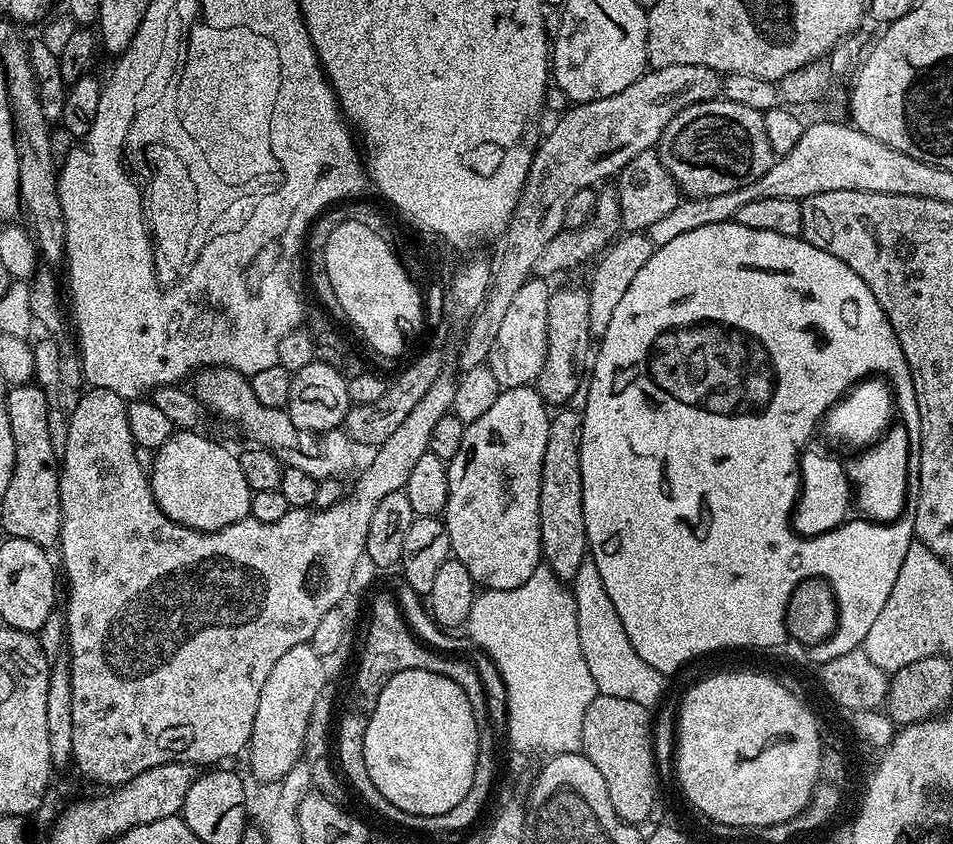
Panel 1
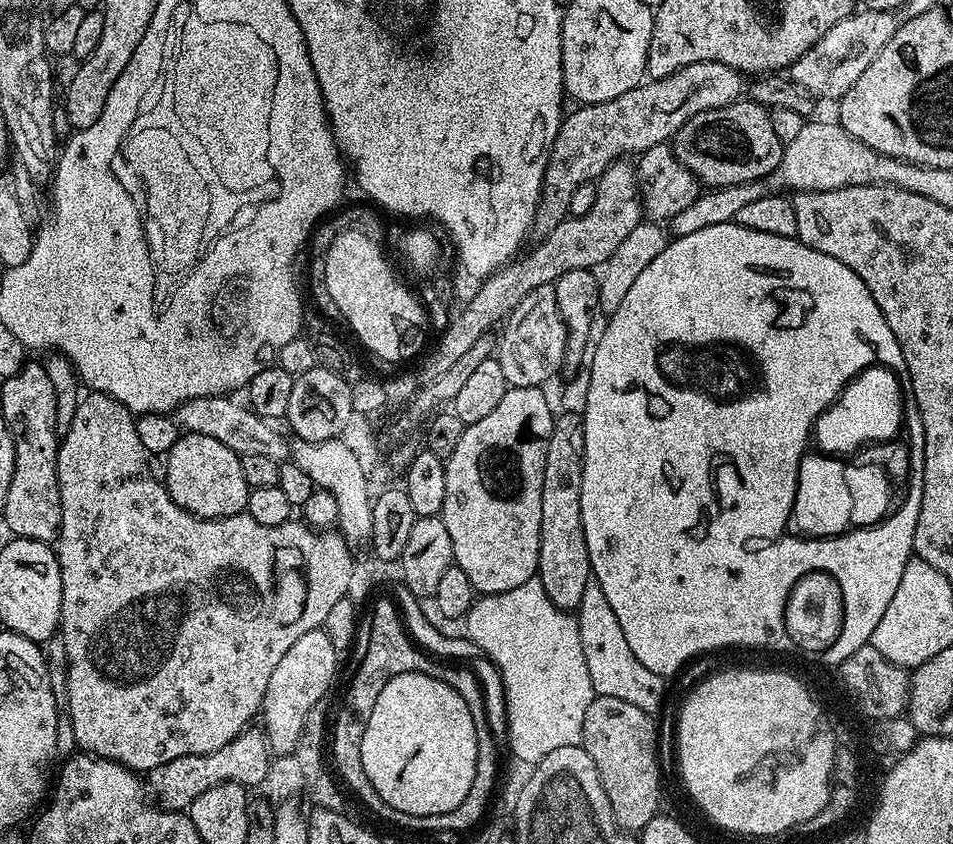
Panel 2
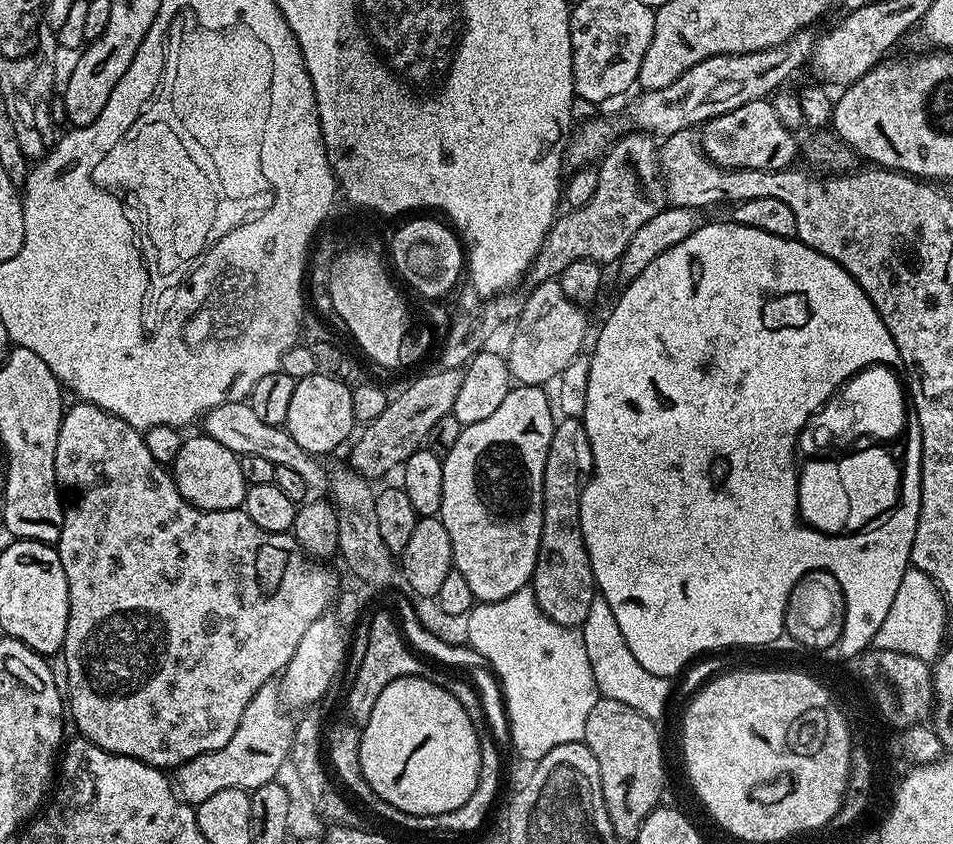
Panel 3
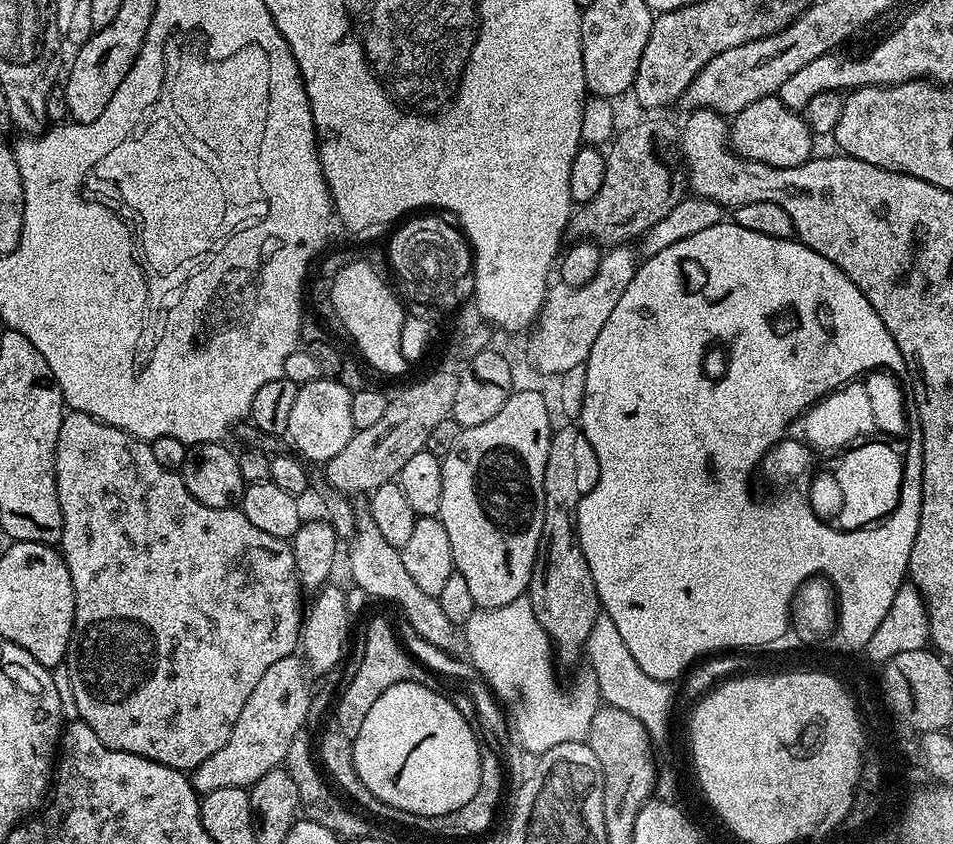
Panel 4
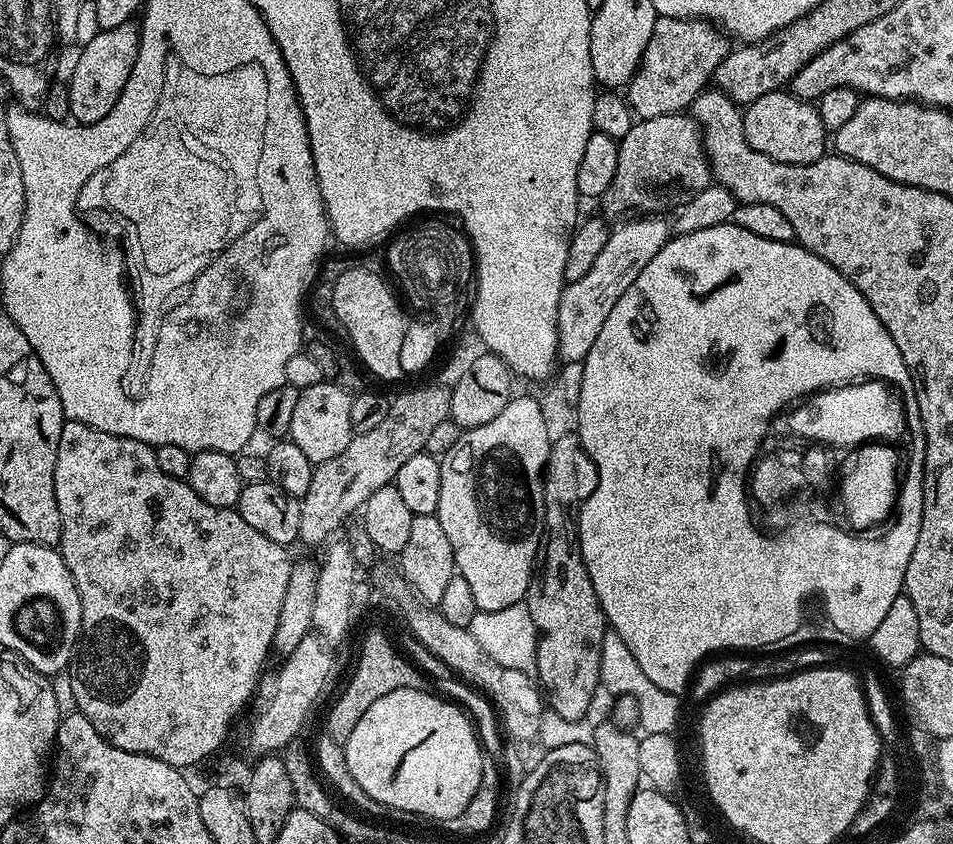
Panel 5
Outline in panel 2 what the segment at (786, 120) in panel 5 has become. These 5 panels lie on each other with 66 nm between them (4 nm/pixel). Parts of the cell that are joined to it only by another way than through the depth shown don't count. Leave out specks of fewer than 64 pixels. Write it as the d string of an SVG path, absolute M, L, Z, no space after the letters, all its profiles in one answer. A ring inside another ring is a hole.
M741 98L727 108L694 114L676 131L670 143L678 162L709 189L764 179L782 162L785 146L785 141L774 134L771 111L750 98Z

